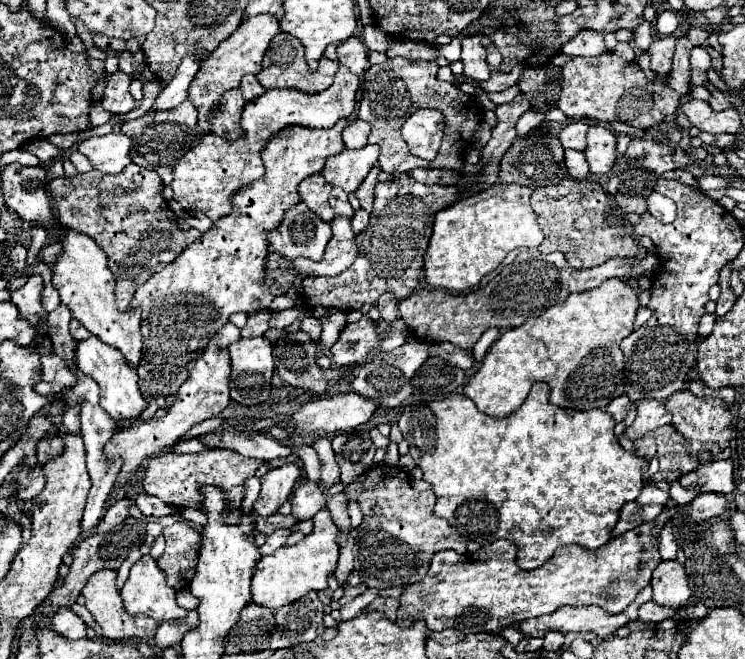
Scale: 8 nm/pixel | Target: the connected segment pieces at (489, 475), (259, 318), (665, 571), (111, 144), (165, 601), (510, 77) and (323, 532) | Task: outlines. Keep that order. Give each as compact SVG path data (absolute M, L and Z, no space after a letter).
M542 382L534 384L526 402L514 410L512 414L504 416L504 418L494 418L494 416L486 416L482 414L476 404L466 398L464 394L452 394L444 400L436 400L436 402L428 402L428 404L422 404L418 408L410 408L406 406L398 418L398 426L404 434L404 440L408 442L410 446L410 456L416 460L416 464L422 468L424 472L424 480L432 484L432 490L438 498L436 506L434 506L434 514L448 520L450 526L454 526L464 538L468 540L474 540L478 544L490 544L490 542L496 542L500 538L506 538L510 542L516 542L518 546L518 566L524 568L524 570L532 570L532 568L538 568L542 566L548 558L552 558L552 554L556 552L556 548L560 546L568 546L568 544L578 544L582 548L590 548L590 550L596 550L600 546L604 546L610 538L612 538L612 528L614 524L618 522L618 514L620 514L620 508L626 504L626 502L632 502L638 498L644 482L642 482L642 474L648 470L648 460L644 458L638 458L634 456L632 452L626 452L616 436L614 436L614 420L608 412L604 410L588 410L588 412L580 412L580 410L570 410L570 408L558 408L558 406L552 406L550 402L550 388Z
M260 310L248 318L248 324L242 328L242 338L262 336L270 328L270 320L274 318L272 310Z
M670 560L670 562L662 562L654 574L652 574L652 582L650 582L654 596L652 600L660 606L668 606L668 608L680 608L686 606L692 592L688 588L688 580L686 580L686 572L684 566L678 560Z
M126 134L88 138L78 144L78 150L90 160L92 168L104 174L118 174L120 170L124 170L124 166L132 164L130 148L132 140Z
M142 556L130 568L130 576L120 594L130 614L144 614L156 622L186 616L186 610L176 604L176 592L166 586L164 572L150 556Z
M516 64L510 72L492 72L492 76L486 82L478 82L478 84L484 92L502 92L518 82L524 68L526 68L526 64Z
M328 506L320 510L314 518L314 530L302 542L294 546L284 546L270 556L262 556L252 574L252 602L270 610L278 610L288 602L302 598L310 590L328 588L326 576L336 570L338 562L338 544L336 544L336 524L332 522Z

